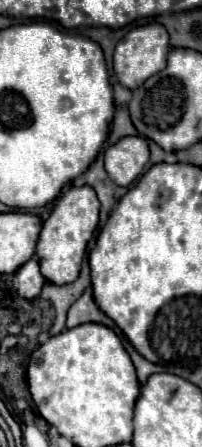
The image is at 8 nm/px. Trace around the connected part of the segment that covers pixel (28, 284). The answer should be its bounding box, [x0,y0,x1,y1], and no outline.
[16,258,44,300]

